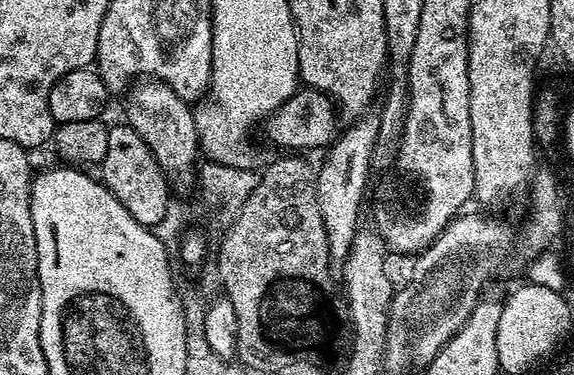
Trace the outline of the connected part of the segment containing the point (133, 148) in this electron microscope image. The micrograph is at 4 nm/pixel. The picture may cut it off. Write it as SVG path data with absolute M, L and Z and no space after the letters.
M115 124L109 126L107 132L107 156L99 164L100 181L104 182L106 188L113 193L115 200L139 220L139 224L155 228L159 223L166 221L170 217L169 194L171 187L165 178L163 168L155 160L151 148L143 144L143 136L135 132L128 124Z

